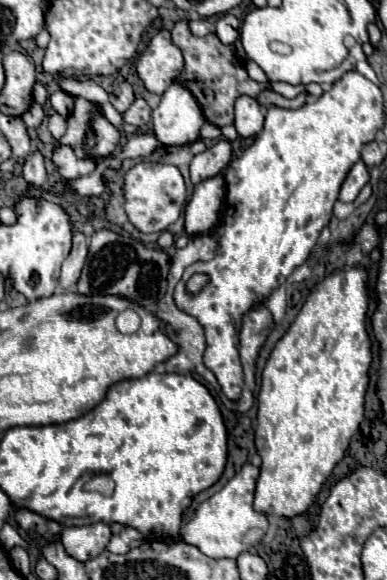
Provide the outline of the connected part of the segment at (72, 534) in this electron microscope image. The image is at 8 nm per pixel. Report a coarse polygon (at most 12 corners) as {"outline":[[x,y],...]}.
{"outline":[[104,522],[64,528],[62,544],[72,558],[86,562],[108,546]]}

